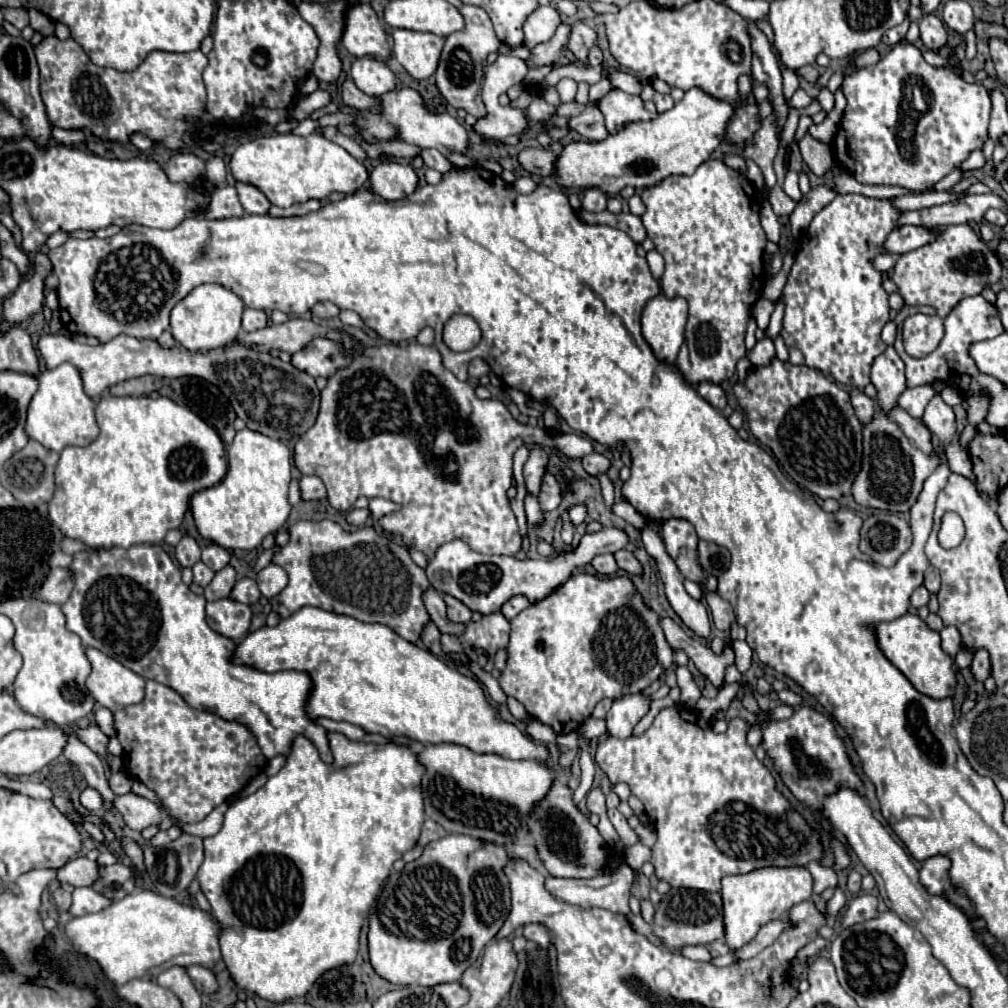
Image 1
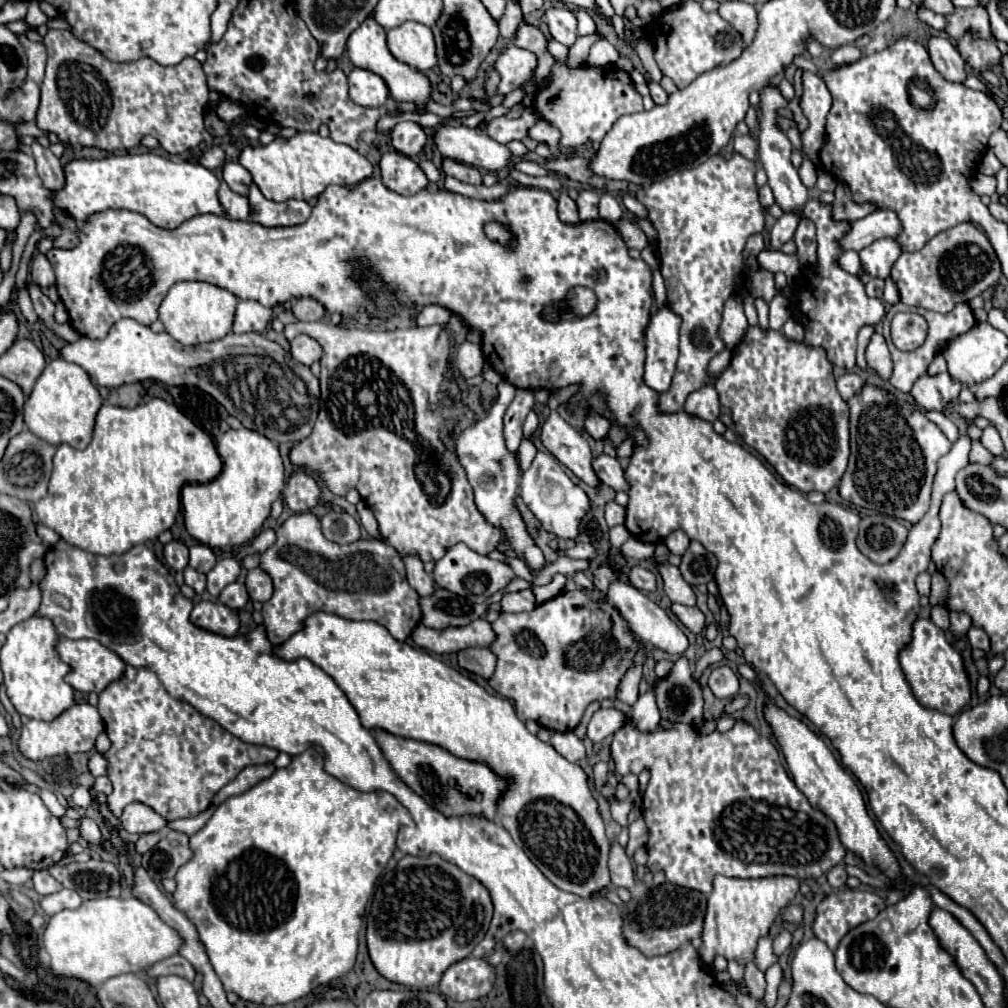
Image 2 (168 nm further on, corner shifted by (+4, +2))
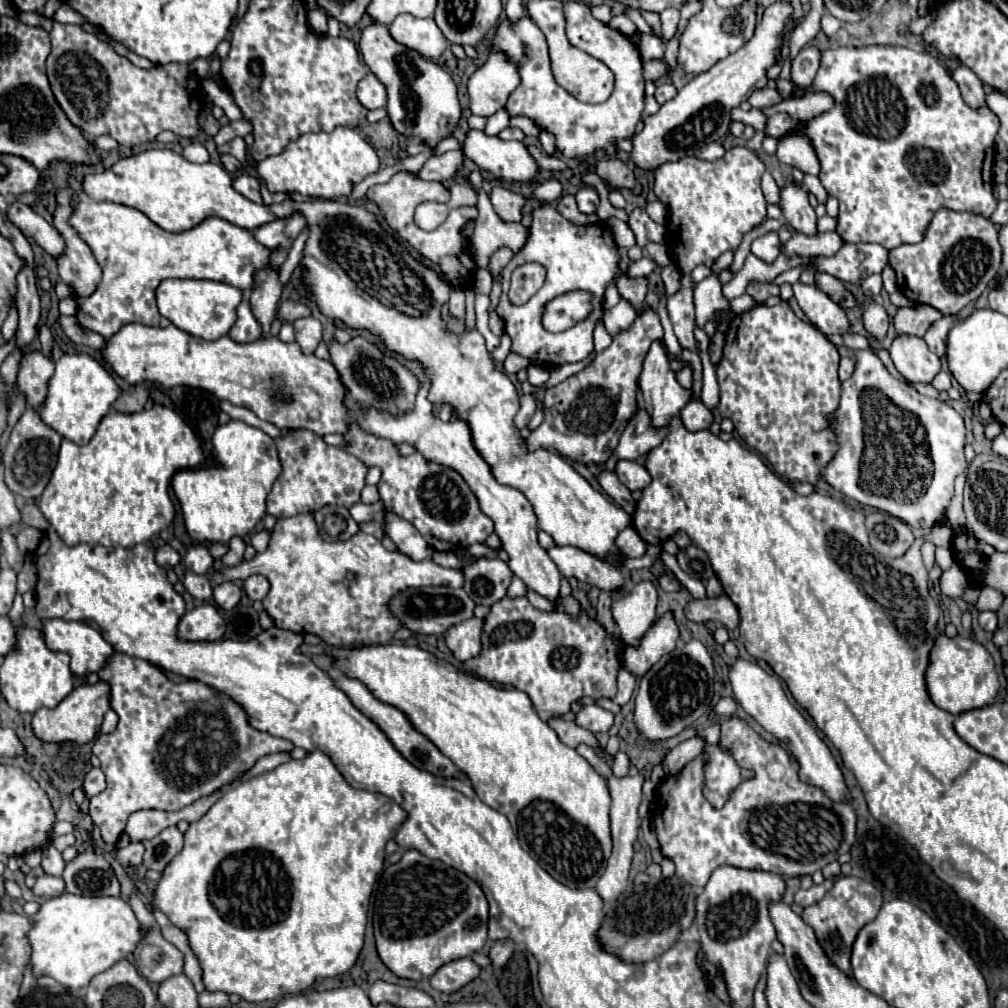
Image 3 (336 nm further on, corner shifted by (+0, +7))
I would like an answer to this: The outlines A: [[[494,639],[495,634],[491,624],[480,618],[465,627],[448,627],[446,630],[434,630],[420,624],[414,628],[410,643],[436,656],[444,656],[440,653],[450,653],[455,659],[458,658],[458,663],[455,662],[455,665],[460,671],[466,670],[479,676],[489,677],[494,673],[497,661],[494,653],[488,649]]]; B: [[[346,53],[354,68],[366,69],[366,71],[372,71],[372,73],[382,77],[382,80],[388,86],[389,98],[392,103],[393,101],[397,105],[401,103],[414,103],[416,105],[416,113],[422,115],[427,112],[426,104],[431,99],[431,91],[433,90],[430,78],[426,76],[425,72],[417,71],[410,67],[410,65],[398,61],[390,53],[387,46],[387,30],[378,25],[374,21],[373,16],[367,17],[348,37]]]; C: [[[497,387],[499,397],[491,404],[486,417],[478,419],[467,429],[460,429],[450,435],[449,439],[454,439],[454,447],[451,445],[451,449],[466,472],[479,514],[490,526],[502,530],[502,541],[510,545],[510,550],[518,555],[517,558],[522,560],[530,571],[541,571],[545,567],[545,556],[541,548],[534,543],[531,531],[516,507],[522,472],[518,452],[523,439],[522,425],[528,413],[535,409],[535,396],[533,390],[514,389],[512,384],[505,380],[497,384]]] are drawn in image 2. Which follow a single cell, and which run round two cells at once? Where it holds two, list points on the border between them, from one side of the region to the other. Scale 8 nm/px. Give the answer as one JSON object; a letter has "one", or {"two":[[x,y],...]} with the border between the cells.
{"A":{"two":[[487,648],[467,646],[461,648],[453,655]]},"B":"one","C":{"two":[[514,389],[512,399],[502,414],[502,433],[505,444],[511,450],[517,452]]}}

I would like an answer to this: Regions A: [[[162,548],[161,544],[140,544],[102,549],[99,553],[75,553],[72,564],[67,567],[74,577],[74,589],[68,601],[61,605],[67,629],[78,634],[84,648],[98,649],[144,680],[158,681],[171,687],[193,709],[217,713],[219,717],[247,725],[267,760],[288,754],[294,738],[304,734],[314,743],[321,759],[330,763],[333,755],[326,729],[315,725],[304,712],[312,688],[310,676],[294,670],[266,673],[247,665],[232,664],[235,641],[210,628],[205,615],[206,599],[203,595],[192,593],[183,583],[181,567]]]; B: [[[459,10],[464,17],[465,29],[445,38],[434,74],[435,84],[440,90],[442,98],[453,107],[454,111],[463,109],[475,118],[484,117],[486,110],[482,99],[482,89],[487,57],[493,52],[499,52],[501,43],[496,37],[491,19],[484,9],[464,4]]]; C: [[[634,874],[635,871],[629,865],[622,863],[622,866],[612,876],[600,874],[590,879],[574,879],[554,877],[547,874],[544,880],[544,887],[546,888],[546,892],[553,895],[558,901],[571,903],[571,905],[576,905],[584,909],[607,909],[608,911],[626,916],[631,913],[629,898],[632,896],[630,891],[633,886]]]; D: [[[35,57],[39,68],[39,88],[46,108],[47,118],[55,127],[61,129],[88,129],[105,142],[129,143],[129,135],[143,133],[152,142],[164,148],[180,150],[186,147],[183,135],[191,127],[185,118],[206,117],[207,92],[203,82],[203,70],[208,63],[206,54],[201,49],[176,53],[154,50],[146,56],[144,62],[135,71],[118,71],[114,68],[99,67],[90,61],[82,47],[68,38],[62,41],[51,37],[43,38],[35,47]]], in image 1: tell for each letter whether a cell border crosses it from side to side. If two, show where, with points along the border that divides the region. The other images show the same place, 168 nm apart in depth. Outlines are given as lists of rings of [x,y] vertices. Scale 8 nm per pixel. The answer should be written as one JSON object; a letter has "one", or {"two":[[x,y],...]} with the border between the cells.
{"A":"one","B":"one","C":"one","D":"one"}

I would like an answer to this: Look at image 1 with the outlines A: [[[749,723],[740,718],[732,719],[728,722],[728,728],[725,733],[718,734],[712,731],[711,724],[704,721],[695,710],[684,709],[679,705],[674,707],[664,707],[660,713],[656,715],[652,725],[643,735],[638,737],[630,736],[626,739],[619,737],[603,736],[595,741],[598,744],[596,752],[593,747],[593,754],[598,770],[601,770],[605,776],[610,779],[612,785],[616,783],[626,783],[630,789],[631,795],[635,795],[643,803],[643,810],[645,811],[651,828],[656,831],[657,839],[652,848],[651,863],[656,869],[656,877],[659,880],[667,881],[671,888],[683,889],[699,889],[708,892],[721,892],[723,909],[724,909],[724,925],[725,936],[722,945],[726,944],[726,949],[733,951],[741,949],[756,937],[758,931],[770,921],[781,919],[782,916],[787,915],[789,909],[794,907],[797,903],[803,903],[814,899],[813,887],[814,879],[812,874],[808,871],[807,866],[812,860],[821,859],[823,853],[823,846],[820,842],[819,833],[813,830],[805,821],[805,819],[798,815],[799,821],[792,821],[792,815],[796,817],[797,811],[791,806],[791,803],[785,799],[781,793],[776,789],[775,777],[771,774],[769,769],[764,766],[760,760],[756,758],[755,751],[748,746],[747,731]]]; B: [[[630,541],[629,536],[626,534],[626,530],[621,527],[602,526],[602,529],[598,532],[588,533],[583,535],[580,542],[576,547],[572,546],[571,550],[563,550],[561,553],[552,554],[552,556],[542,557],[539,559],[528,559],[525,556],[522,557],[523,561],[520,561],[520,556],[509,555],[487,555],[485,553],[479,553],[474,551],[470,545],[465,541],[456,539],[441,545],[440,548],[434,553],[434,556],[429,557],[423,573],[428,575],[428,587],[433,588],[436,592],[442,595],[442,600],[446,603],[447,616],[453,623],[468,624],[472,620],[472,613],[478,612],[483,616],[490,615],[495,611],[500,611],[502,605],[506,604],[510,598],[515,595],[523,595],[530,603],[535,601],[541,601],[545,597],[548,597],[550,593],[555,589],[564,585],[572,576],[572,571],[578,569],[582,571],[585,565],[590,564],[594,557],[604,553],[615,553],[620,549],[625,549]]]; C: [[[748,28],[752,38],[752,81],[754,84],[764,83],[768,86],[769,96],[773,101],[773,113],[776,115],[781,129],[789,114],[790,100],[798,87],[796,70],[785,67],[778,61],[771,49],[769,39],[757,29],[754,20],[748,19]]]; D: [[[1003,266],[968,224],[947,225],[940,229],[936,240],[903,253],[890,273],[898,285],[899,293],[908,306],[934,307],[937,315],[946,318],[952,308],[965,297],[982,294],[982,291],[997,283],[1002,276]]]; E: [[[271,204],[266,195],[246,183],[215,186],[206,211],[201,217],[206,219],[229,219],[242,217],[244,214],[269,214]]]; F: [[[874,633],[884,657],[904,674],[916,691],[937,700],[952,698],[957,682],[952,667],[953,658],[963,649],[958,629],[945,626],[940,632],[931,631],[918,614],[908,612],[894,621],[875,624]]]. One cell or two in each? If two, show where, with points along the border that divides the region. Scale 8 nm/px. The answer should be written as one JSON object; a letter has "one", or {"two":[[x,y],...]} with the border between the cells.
{"A":{"two":[[806,867],[771,865],[744,873],[727,874],[720,881],[721,891]]},"B":{"two":[[442,595],[446,593],[454,596],[472,612]]},"C":{"two":[[779,62],[778,67],[782,79],[783,99],[789,107]]},"D":"one","E":{"two":[[235,185],[239,202],[245,213]]},"F":{"two":[[939,632],[940,647],[952,658]]}}

